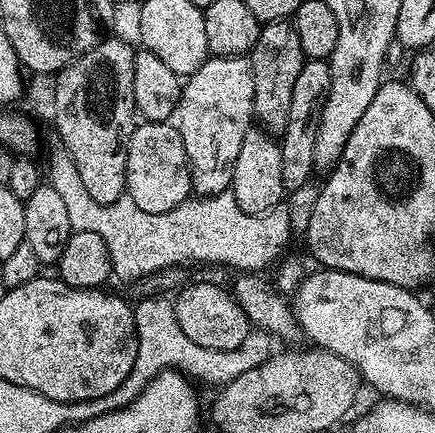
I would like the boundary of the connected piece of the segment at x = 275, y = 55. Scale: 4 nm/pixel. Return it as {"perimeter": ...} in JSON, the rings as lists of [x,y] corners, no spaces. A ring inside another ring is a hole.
{"perimeter":[[[284,19],[264,24],[247,58],[255,85],[253,118],[264,130],[280,133],[287,125],[287,117],[291,109],[291,93],[295,90],[299,69],[303,69],[306,60],[299,43],[299,33],[293,28],[292,22]]]}

